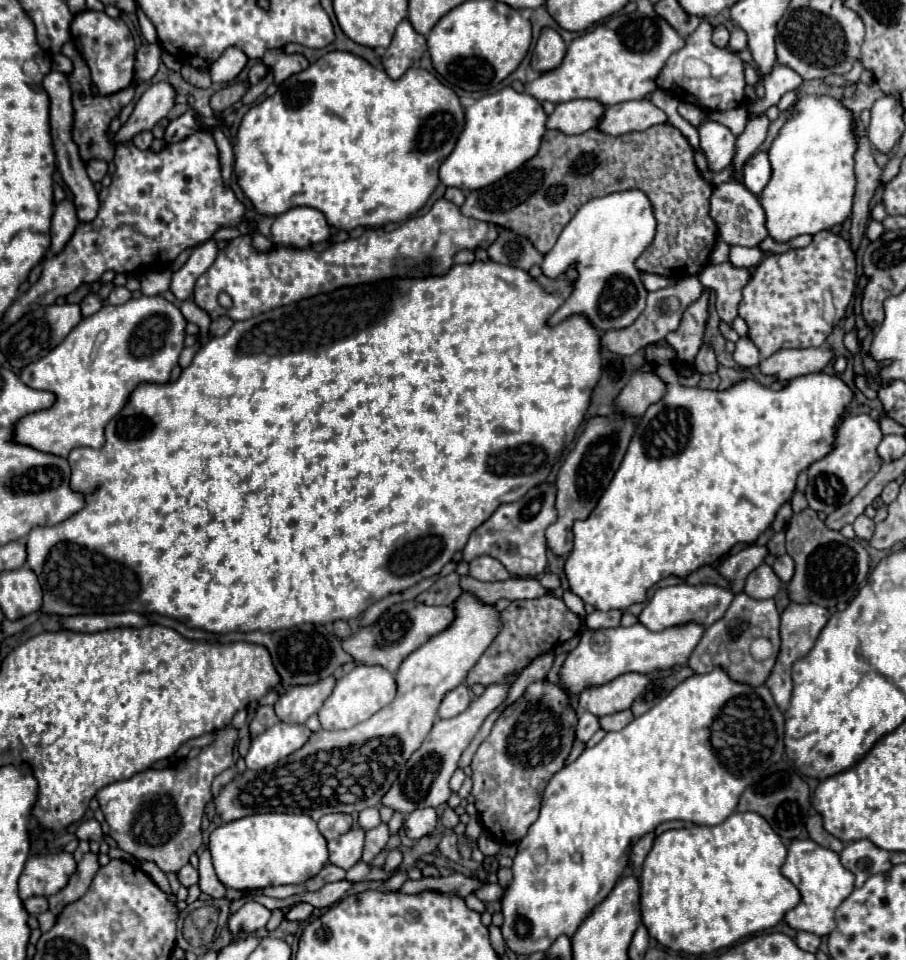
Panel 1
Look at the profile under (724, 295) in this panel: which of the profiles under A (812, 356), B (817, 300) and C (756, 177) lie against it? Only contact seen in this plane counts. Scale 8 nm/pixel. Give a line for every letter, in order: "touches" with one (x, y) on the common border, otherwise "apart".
A: apart
B: touches (741, 295)
C: apart

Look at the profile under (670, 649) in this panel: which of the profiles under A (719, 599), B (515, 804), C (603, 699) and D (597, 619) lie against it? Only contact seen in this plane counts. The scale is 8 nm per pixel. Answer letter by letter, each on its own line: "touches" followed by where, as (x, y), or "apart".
A: touches (670, 626)
B: touches (563, 690)
C: touches (615, 678)
D: touches (603, 628)

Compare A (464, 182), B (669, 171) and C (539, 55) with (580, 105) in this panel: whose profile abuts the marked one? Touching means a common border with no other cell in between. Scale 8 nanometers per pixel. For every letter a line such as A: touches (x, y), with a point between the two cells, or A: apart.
A: touches (545, 122)
B: touches (570, 134)
C: apart

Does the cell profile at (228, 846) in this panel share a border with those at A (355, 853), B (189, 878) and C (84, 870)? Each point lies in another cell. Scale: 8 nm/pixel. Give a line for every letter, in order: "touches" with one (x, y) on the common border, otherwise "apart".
A: touches (327, 851)
B: apart
C: apart

